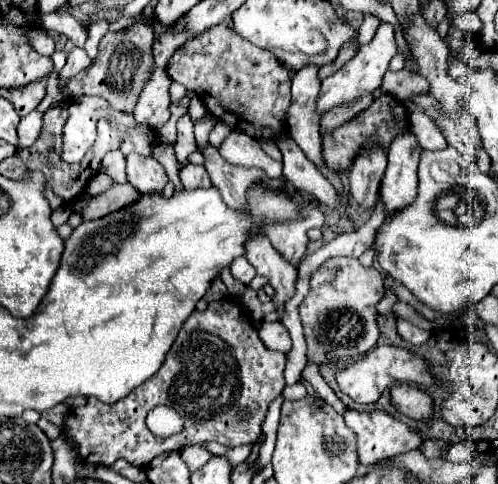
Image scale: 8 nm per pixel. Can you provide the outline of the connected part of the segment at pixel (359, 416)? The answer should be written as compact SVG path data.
M346 410L344 412L344 420L348 424L348 428L354 430L356 438L358 438L358 460L364 466L370 466L382 458L394 458L398 454L410 452L410 450L418 450L422 446L422 436L418 434L418 430L412 430L408 424L396 420L392 414L384 412L384 410L374 410L374 412L358 412L358 410Z

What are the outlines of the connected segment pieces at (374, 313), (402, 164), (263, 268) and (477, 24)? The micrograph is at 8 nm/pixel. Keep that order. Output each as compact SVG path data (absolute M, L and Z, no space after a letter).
M336 256L330 258L330 264L320 266L316 276L310 278L310 292L302 300L298 314L304 326L304 338L306 338L306 358L308 364L318 364L322 368L328 364L328 360L342 360L342 358L356 358L368 354L380 336L378 330L378 310L376 304L384 298L384 278L376 268L364 268L358 260L346 258L346 256Z
M412 128L392 140L388 148L388 168L382 178L382 198L386 204L386 216L412 204L412 200L416 198L416 170L420 162L420 152L422 146L418 144Z
M254 236L246 244L246 258L256 268L260 276L268 280L268 284L274 288L274 312L278 314L278 320L286 316L286 304L296 294L296 278L298 270L288 264L270 244L266 236Z
M468 10L468 12L462 12L454 18L454 28L458 30L464 30L464 32L480 32L482 28L482 22L480 18L476 16L476 10Z

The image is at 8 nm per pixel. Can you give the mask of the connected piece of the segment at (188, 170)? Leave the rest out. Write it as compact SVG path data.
M186 164L180 170L180 180L182 180L184 188L198 188L198 186L208 188L212 184L206 168L204 166L194 166L194 164Z

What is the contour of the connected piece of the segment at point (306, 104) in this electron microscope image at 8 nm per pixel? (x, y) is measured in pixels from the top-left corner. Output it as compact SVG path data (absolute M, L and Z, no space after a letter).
M306 66L292 76L292 106L288 112L290 136L314 162L322 164L320 152L320 116L316 116L316 96L320 78L316 66Z

